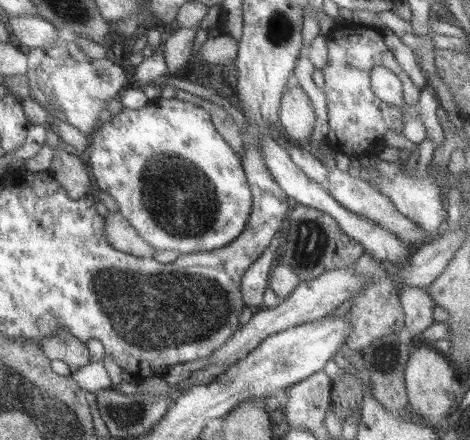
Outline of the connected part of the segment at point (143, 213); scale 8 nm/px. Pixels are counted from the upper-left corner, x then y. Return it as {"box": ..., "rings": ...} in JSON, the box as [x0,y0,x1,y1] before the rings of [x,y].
{"box":[86,99,253,254],"rings":[[[162,99],[149,101],[140,109],[126,109],[113,114],[113,120],[102,124],[89,136],[90,144],[86,149],[86,162],[90,167],[96,189],[109,193],[119,207],[119,212],[142,235],[146,243],[151,247],[161,250],[180,251],[181,254],[209,252],[219,248],[226,248],[234,240],[238,240],[249,223],[250,213],[253,211],[253,191],[250,189],[249,179],[246,177],[245,167],[239,153],[230,145],[214,125],[213,118],[205,106],[198,107],[193,103],[174,99]]]}

